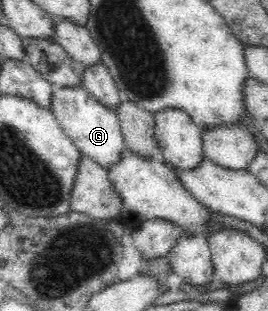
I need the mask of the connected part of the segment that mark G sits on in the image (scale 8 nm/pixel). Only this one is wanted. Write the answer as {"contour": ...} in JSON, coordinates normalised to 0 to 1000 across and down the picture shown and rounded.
{"contour":[[[306,254],[299,267],[272,277],[205,270],[187,318],[183,354],[205,370],[205,383],[302,495],[343,508],[384,543],[410,540],[440,521],[466,466],[448,386],[429,350],[418,354],[377,334],[313,280]]]}

